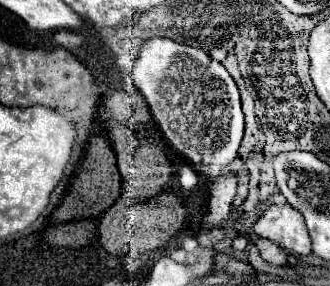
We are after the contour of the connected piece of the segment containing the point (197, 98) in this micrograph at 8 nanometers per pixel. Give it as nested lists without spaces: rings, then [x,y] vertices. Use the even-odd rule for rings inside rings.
[[[153,37],[141,45],[137,65],[127,71],[125,81],[137,85],[165,137],[193,163],[225,167],[235,159],[245,127],[239,89],[227,69],[207,51]]]

